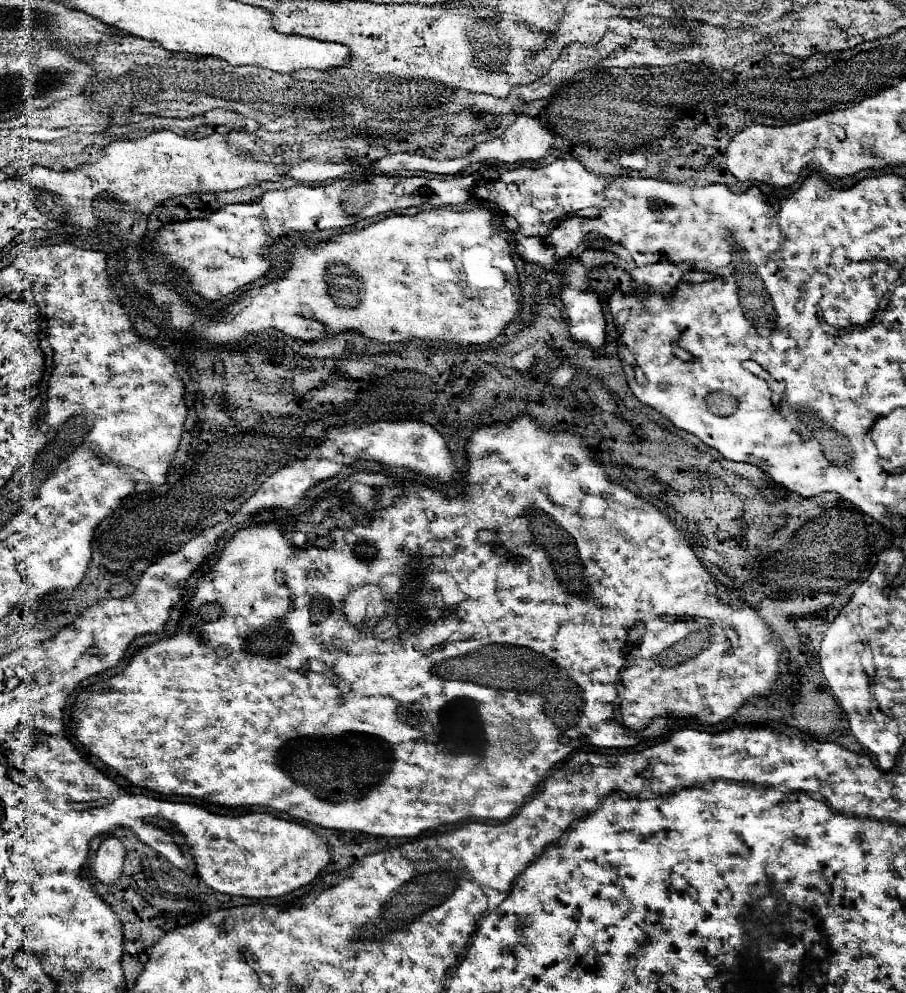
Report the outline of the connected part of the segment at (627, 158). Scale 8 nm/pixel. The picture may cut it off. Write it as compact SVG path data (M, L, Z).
M621 154L619 166L623 170L643 170L645 168L645 156L643 154Z

